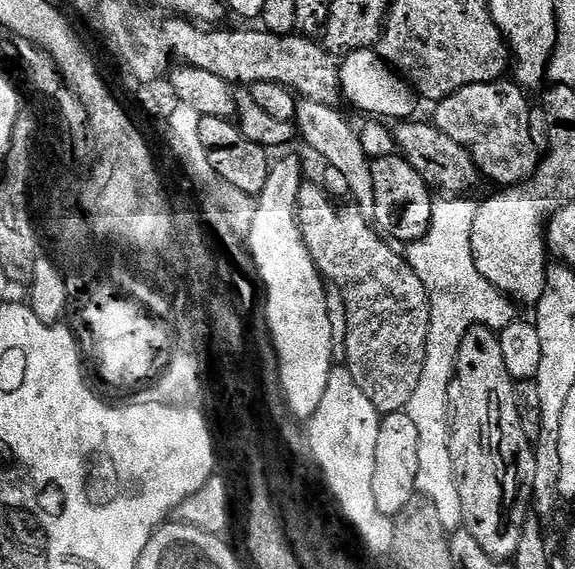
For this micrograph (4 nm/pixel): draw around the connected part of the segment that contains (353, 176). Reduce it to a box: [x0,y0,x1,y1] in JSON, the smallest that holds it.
[295,100,375,220]

